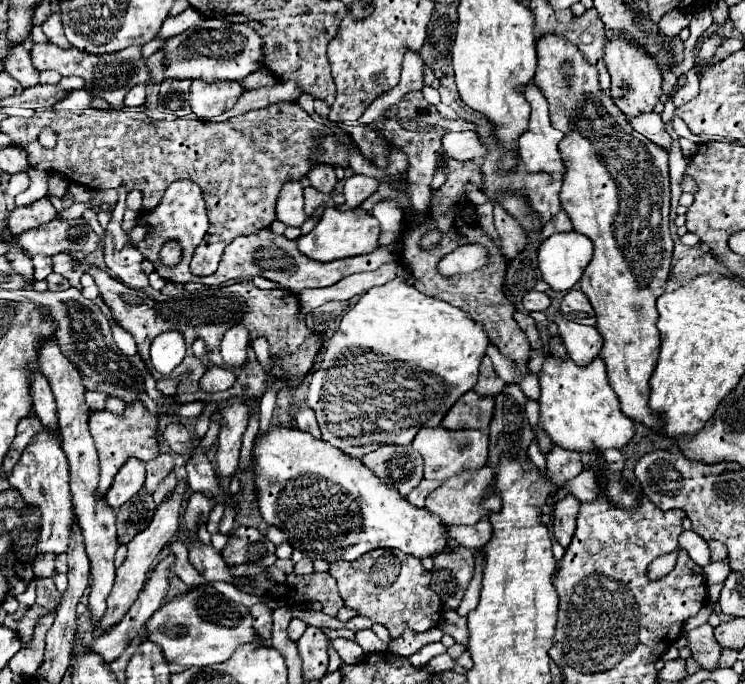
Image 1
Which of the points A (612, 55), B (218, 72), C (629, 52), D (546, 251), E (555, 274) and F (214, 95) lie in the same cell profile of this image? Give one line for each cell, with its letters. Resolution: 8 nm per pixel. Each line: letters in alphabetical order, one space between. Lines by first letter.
A C
B
D E
F

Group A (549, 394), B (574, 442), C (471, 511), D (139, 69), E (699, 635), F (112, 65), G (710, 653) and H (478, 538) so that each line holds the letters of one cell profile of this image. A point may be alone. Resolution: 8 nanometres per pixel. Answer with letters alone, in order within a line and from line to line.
A B
C
D F
E G
H

